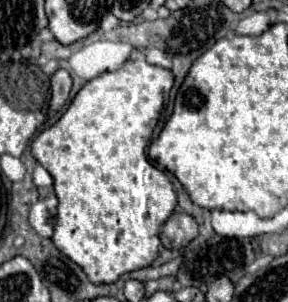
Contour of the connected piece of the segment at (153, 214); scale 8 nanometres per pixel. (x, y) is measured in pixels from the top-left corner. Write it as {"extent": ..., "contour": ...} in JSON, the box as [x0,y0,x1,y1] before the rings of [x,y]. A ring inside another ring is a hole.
{"extent":[32,49,176,285],"contour":[[[134,49],[132,55],[130,55],[130,59],[124,63],[124,67],[120,71],[102,73],[96,79],[90,79],[78,91],[78,95],[74,97],[74,101],[70,103],[70,107],[64,111],[64,115],[52,127],[48,127],[46,131],[42,131],[34,139],[34,143],[32,143],[32,155],[52,175],[52,179],[54,179],[54,193],[58,197],[58,215],[56,215],[54,235],[52,235],[54,247],[62,255],[70,257],[76,265],[80,265],[84,269],[84,273],[90,277],[90,281],[96,283],[96,285],[98,283],[114,283],[120,275],[130,273],[130,271],[136,271],[136,269],[144,269],[144,267],[148,267],[158,257],[158,249],[160,249],[160,237],[158,237],[158,233],[160,233],[160,227],[166,223],[166,219],[176,209],[176,193],[174,193],[174,187],[172,187],[170,179],[160,169],[156,169],[152,163],[148,163],[146,149],[148,149],[148,145],[152,141],[152,133],[154,133],[156,121],[158,121],[158,115],[160,115],[162,107],[164,107],[164,91],[168,91],[172,87],[172,83],[174,83],[174,75],[168,69],[162,69],[162,67],[156,67],[156,65],[146,63],[144,51]]]}

